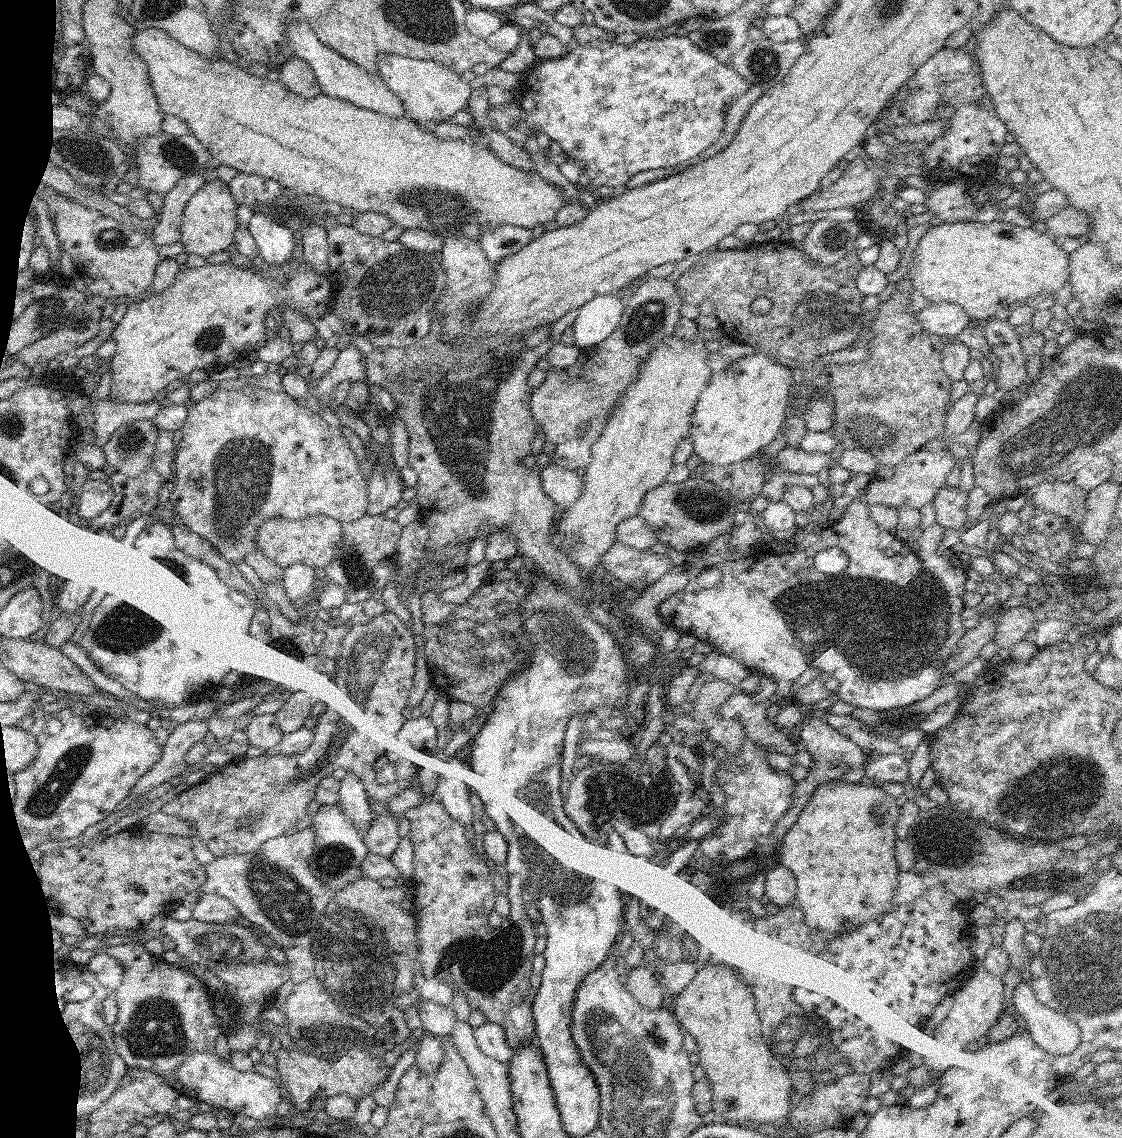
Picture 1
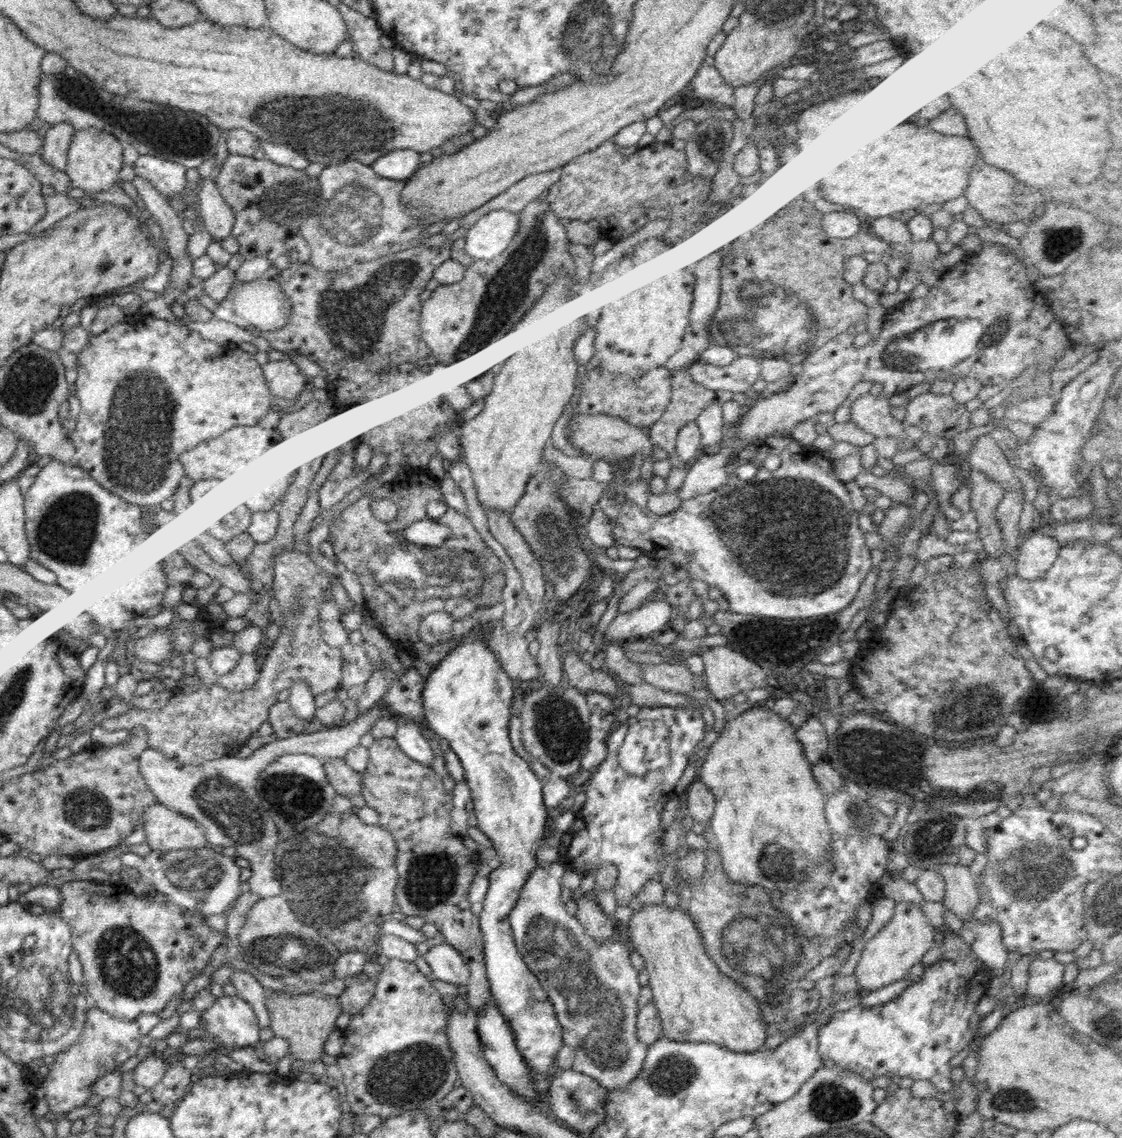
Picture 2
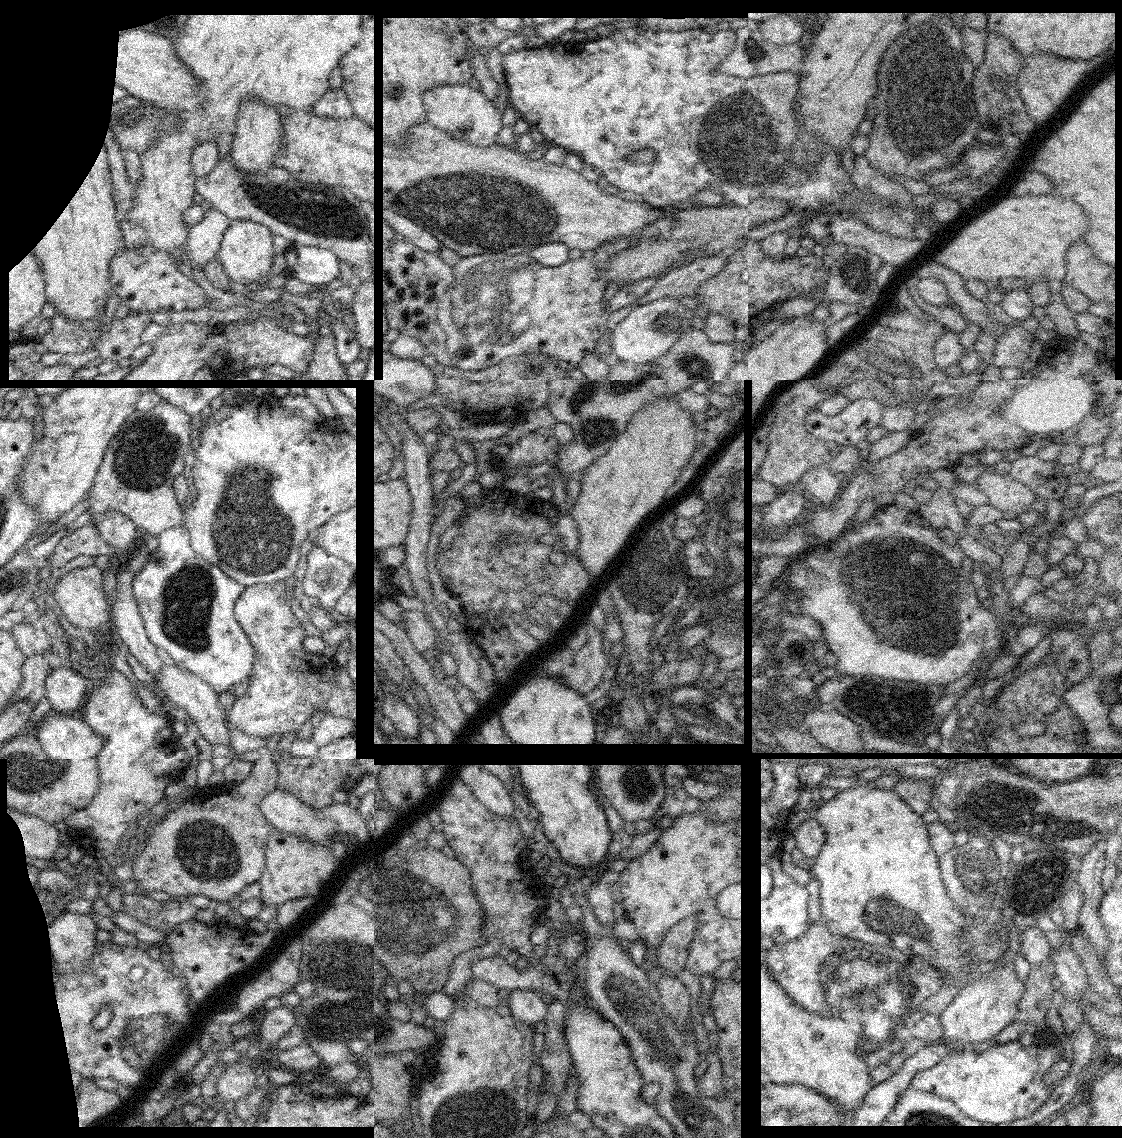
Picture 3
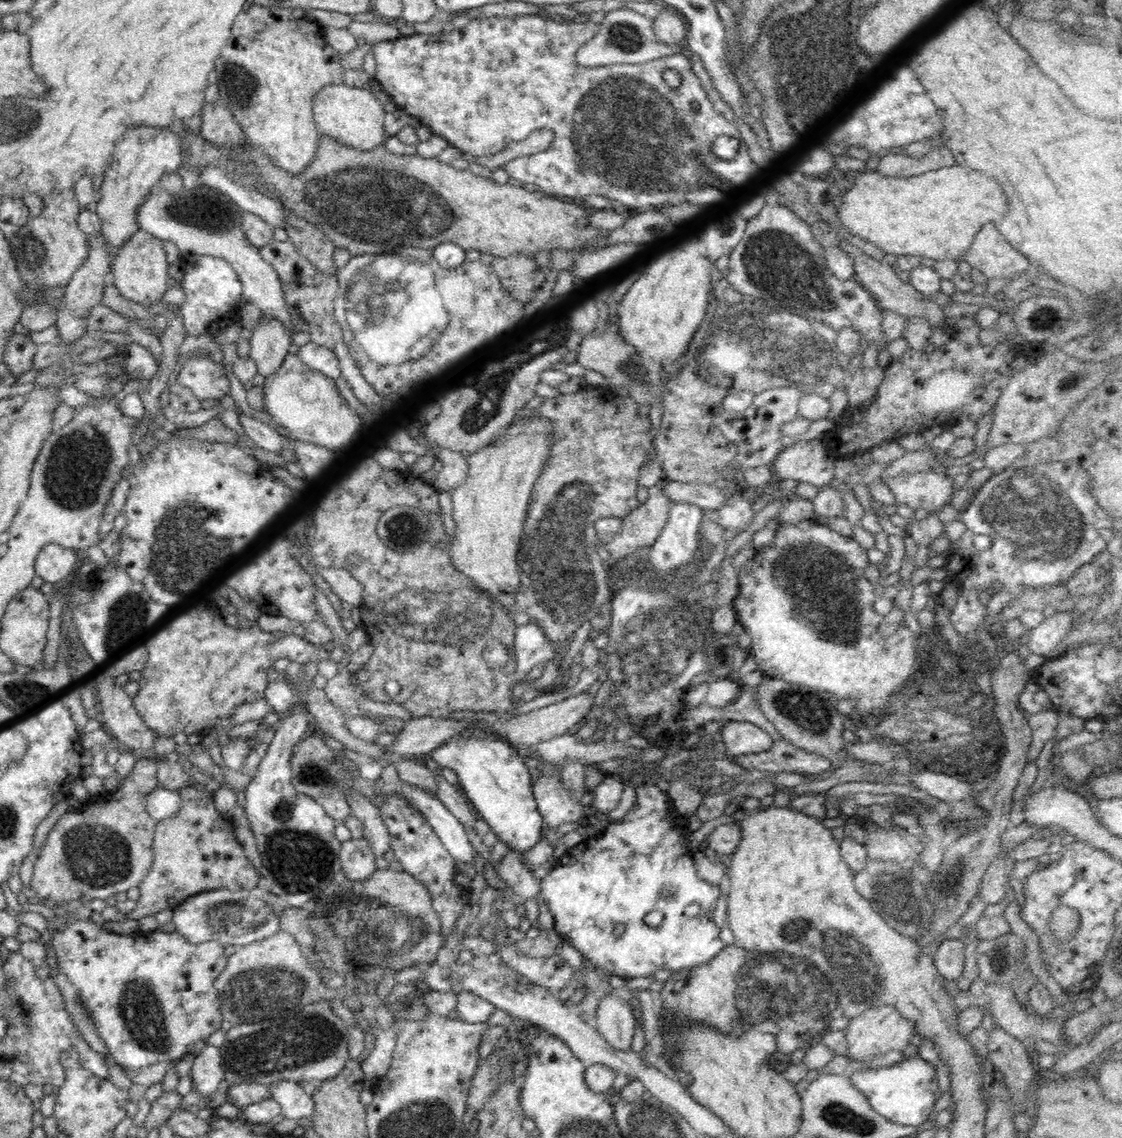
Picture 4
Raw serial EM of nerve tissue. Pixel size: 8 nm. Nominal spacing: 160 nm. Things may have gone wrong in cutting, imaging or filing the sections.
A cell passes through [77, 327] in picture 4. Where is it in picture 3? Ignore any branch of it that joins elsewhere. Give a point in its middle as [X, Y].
[203, 242]

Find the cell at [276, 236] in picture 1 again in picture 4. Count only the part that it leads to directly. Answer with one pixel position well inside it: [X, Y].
[211, 285]

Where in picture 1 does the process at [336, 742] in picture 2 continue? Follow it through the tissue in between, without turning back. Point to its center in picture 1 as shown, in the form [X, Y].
[273, 888]

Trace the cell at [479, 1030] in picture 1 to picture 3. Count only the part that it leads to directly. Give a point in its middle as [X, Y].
[528, 1007]

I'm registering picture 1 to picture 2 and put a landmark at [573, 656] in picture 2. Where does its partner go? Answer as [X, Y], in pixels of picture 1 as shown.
[643, 744]

